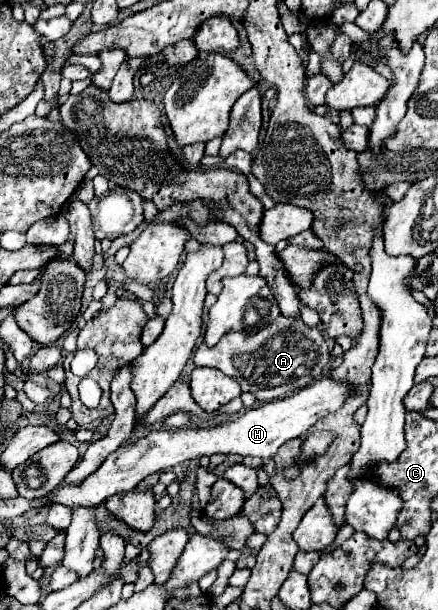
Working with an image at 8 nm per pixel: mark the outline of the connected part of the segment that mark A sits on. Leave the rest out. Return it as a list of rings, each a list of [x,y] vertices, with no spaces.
[[[279,316],[277,322],[255,334],[225,334],[213,348],[201,344],[193,362],[195,366],[219,368],[223,374],[231,376],[243,392],[251,392],[259,402],[271,402],[289,396],[319,378],[329,362],[329,346],[321,330],[309,328],[297,318]]]

